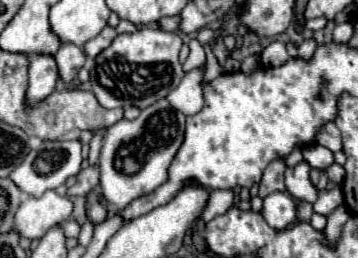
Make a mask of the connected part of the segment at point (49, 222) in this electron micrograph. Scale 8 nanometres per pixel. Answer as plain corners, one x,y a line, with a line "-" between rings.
48,190
44,196
28,196
16,212
16,230
30,240
42,238
52,226
68,220
72,214
72,202
68,196
58,196

